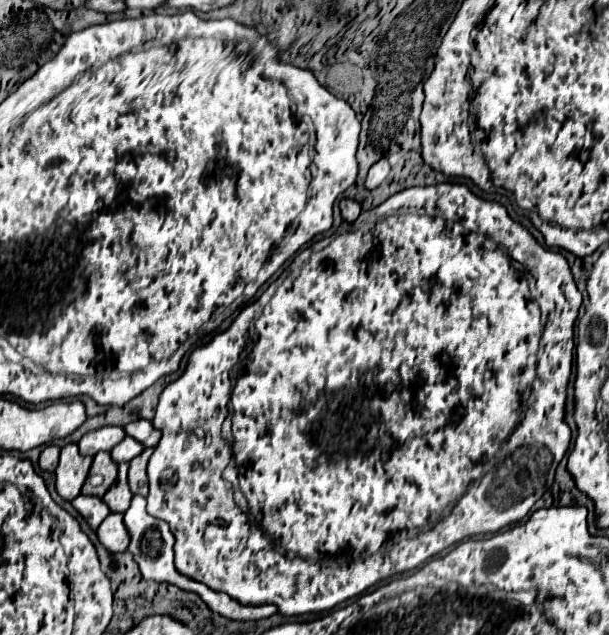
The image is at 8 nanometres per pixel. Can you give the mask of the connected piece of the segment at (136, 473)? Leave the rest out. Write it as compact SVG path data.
M145 449L141 455L137 455L133 461L131 461L131 467L129 467L129 487L133 493L139 493L139 495L147 495L147 461L151 457L153 449Z

